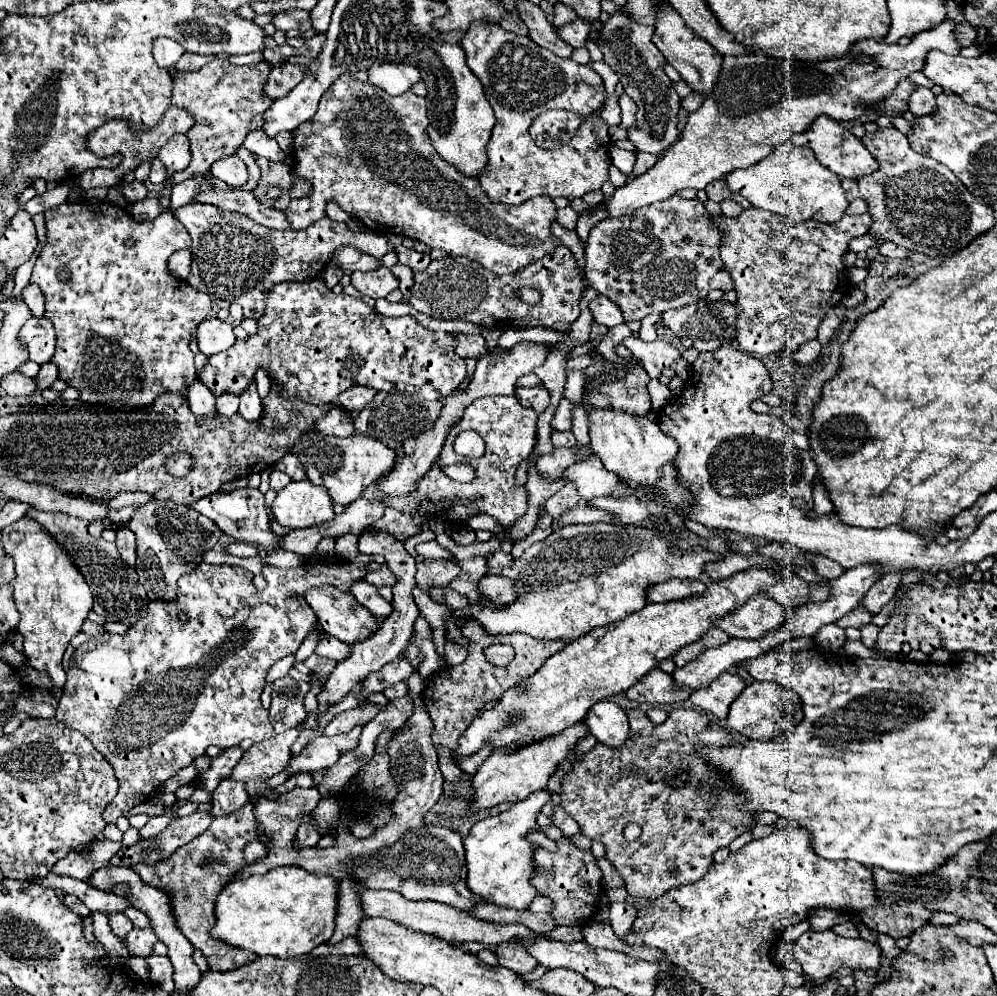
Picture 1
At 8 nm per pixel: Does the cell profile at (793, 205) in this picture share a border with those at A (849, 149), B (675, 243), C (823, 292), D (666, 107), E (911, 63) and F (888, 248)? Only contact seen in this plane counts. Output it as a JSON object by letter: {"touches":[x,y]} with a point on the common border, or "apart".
{"A":{"touches":[816,158]},"B":"apart","C":{"touches":[798,222]},"D":"apart","E":{"touches":[758,160]},"F":"apart"}

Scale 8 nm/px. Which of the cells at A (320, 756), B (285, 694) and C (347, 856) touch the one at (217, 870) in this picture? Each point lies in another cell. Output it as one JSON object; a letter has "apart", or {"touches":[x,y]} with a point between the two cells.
{"A":"apart","B":"apart","C":{"touches":[250,863]}}

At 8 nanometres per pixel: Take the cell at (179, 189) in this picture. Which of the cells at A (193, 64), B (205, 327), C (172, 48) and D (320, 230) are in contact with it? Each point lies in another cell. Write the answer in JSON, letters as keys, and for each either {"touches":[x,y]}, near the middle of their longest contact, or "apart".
{"A":"apart","B":"apart","C":"apart","D":{"touches":[182,206]}}

